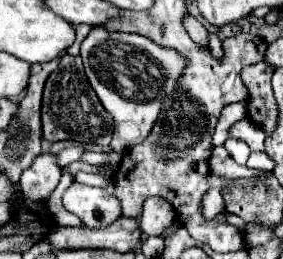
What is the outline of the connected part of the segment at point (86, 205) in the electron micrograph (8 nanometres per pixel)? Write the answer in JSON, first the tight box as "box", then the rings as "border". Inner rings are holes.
{"box":[63,180,121,228],"border":[[[73,180],[73,184],[65,190],[63,206],[91,228],[107,226],[121,216],[121,204],[115,196],[97,186],[87,186],[77,180]]]}

